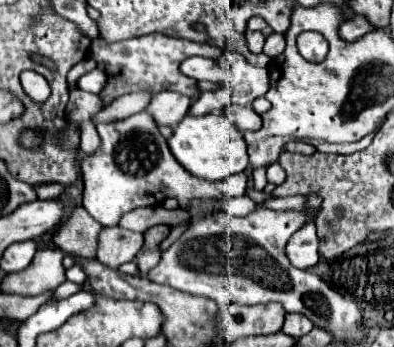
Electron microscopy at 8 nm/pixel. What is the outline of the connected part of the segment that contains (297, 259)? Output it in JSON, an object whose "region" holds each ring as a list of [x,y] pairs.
{"region":[[[310,219],[297,231],[291,235],[287,243],[287,257],[293,267],[297,269],[309,269],[319,261],[319,243],[317,243],[317,231],[314,219]]]}

